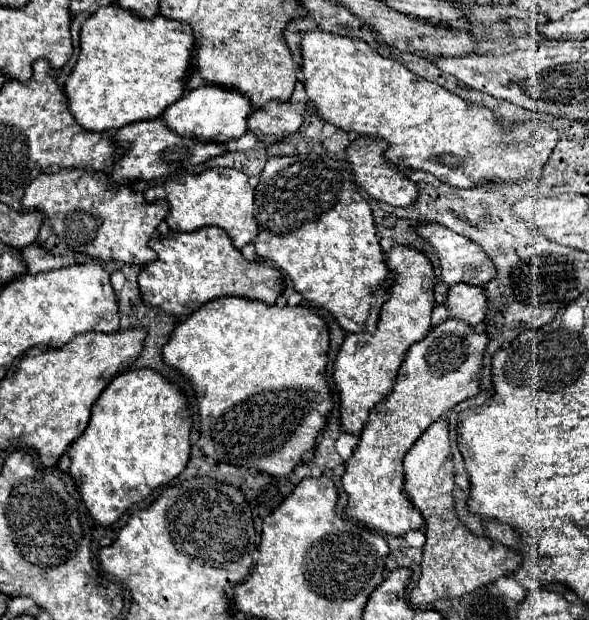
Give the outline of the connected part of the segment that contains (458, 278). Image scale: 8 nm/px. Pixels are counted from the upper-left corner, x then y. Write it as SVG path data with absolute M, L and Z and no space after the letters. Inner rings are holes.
M424 224L418 228L418 232L424 240L428 240L436 248L438 258L440 258L440 266L442 266L442 282L444 284L452 286L452 284L464 282L464 284L484 286L486 282L490 282L494 278L496 266L490 262L488 254L476 242L470 242L468 238L458 236L456 232L448 230L446 226L438 226L438 224Z

